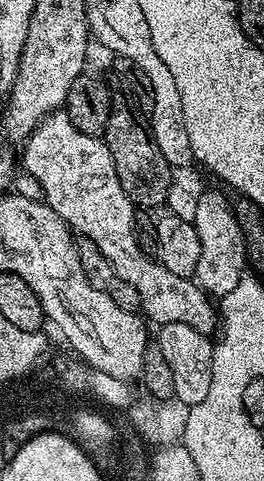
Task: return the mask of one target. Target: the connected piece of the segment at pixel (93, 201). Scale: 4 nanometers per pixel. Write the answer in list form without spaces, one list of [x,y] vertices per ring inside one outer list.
[[[57,110],[26,137],[22,147],[24,168],[40,183],[44,203],[68,223],[77,237],[94,242],[106,254],[106,262],[114,266],[114,274],[138,290],[143,315],[153,325],[186,322],[186,326],[194,326],[194,330],[205,334],[217,331],[217,305],[195,279],[170,274],[159,259],[148,257],[140,249],[136,237],[137,209],[126,190],[122,190],[122,182],[118,182],[114,170],[114,158],[101,137],[82,134],[70,122],[67,111]]]

